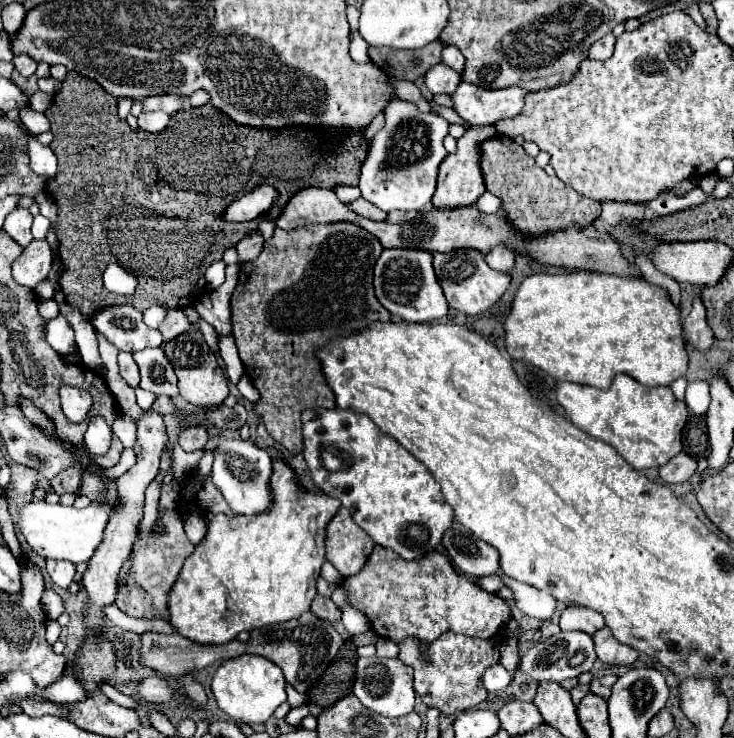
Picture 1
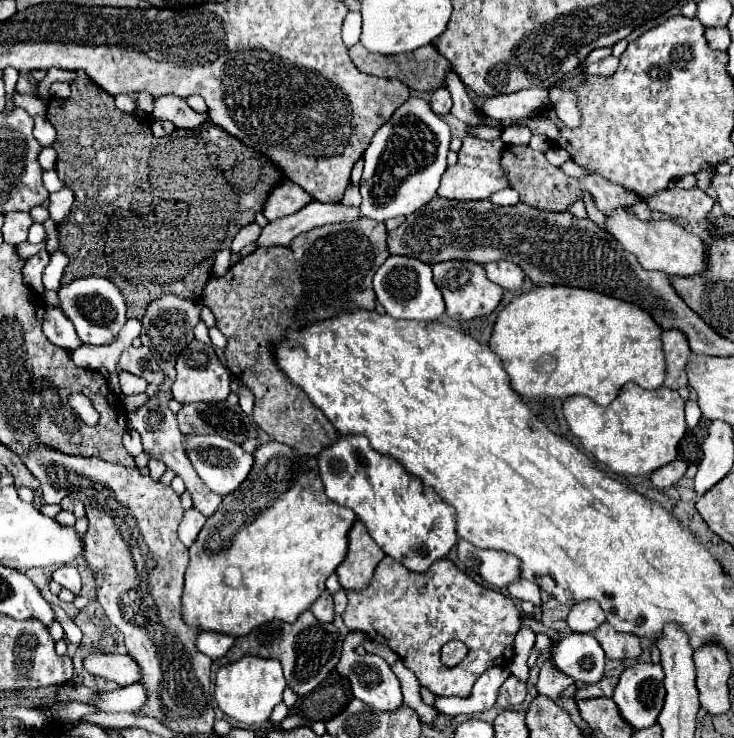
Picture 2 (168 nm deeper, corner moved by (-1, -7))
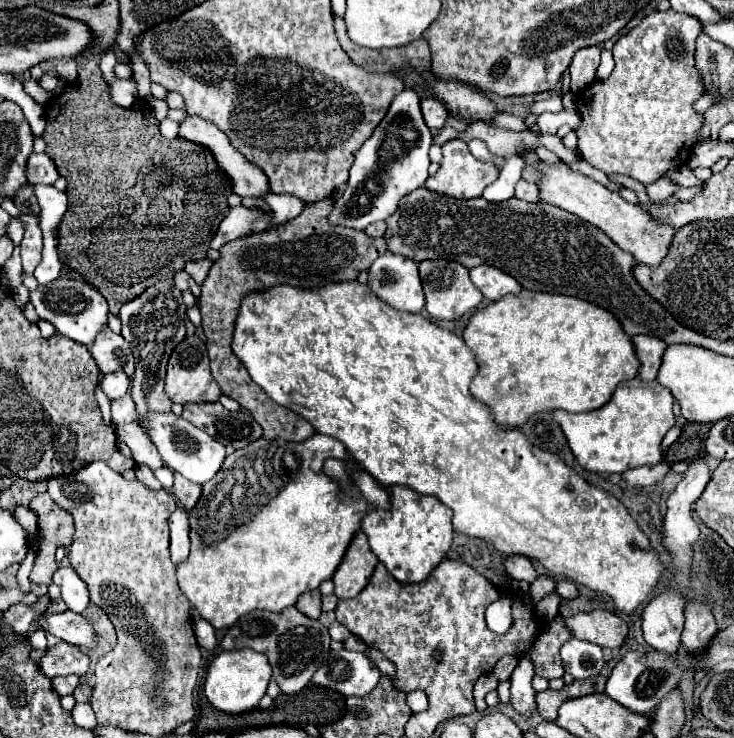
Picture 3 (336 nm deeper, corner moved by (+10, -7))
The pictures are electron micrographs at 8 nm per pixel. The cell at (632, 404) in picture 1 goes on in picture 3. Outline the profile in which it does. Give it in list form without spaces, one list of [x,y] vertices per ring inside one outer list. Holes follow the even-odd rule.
[[[632,378],[618,384],[610,402],[592,412],[564,412],[554,410],[552,416],[560,424],[576,462],[590,472],[624,474],[626,470],[658,464],[662,460],[662,438],[674,426],[672,414],[672,392],[654,382],[644,382],[642,378]]]

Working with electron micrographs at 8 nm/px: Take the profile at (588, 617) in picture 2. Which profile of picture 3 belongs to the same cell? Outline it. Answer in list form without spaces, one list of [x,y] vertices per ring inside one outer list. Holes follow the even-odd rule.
[[[560,580],[560,582],[556,582],[556,592],[558,592],[564,600],[576,600],[576,598],[580,596],[576,584],[570,582],[570,580]]]

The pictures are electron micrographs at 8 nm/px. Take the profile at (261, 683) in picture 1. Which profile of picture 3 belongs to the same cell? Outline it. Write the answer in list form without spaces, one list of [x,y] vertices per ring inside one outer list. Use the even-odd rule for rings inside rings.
[[[232,650],[220,652],[208,666],[206,682],[204,682],[204,696],[208,702],[226,714],[242,714],[258,708],[262,696],[268,690],[268,682],[272,678],[272,668],[268,666],[268,658],[254,650]]]

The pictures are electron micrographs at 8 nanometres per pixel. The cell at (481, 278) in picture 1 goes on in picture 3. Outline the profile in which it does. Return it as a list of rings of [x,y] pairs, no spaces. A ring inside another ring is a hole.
[[[424,260],[420,262],[420,280],[426,294],[426,310],[436,320],[456,320],[480,306],[484,296],[472,286],[468,268],[454,260]]]

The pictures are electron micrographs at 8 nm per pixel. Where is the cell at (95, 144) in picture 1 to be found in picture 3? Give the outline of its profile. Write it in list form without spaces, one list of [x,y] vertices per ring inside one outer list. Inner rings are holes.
[[[80,58],[78,80],[46,102],[44,142],[46,154],[68,182],[68,210],[58,228],[60,262],[96,286],[108,300],[110,312],[118,316],[124,302],[140,296],[154,282],[174,282],[174,274],[184,270],[186,262],[206,258],[212,234],[228,214],[226,186],[230,196],[232,184],[204,146],[186,138],[166,140],[158,130],[158,120],[142,112],[142,100],[136,98],[130,108],[114,106],[98,64],[100,58],[86,62]]]

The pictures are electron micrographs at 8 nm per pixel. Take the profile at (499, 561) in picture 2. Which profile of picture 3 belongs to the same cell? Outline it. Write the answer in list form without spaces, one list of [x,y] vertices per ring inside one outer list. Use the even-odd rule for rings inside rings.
[[[508,556],[504,560],[504,574],[510,580],[524,580],[528,584],[536,580],[536,570],[532,562],[524,556]]]

